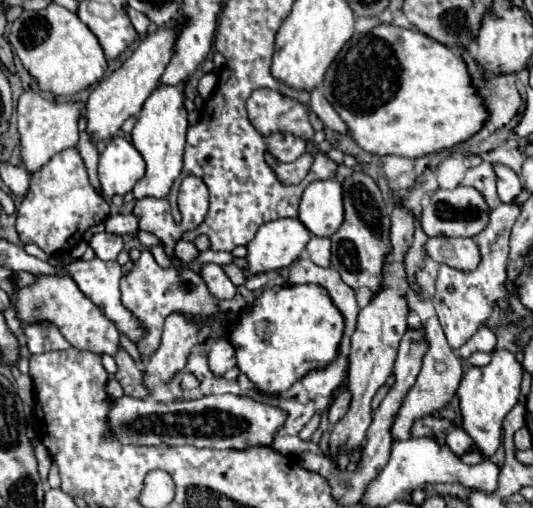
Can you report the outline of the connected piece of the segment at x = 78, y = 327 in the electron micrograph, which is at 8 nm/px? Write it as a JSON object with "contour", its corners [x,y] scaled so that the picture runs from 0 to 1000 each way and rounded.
{"contour":[[[71,543],[71,555],[49,567],[30,571],[30,614],[34,630],[45,638],[64,638],[90,630],[113,646],[129,675],[146,689],[165,689],[176,697],[206,697],[221,693],[221,650],[195,622],[195,614],[165,591],[143,555],[131,543]]]}

